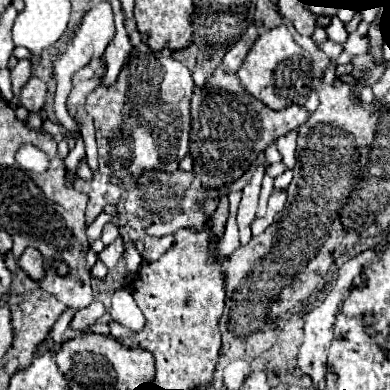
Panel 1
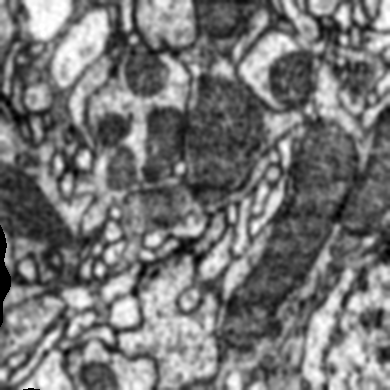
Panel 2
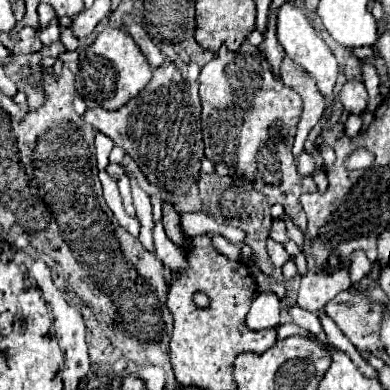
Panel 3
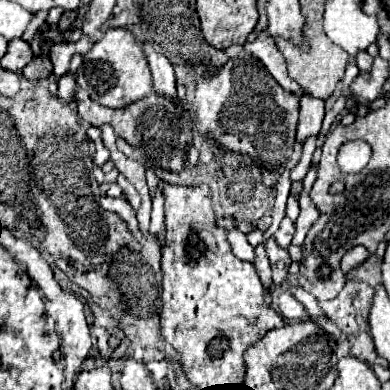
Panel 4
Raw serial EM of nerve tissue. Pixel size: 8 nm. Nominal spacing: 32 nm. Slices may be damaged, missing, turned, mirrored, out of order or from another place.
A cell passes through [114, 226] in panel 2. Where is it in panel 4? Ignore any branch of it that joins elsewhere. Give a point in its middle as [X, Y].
[284, 233]

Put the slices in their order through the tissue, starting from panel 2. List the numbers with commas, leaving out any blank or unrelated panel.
2, 3, 1, 4

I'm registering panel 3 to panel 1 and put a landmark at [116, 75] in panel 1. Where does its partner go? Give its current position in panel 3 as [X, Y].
[273, 75]

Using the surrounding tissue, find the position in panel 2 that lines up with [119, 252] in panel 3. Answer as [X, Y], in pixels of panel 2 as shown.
[270, 252]

